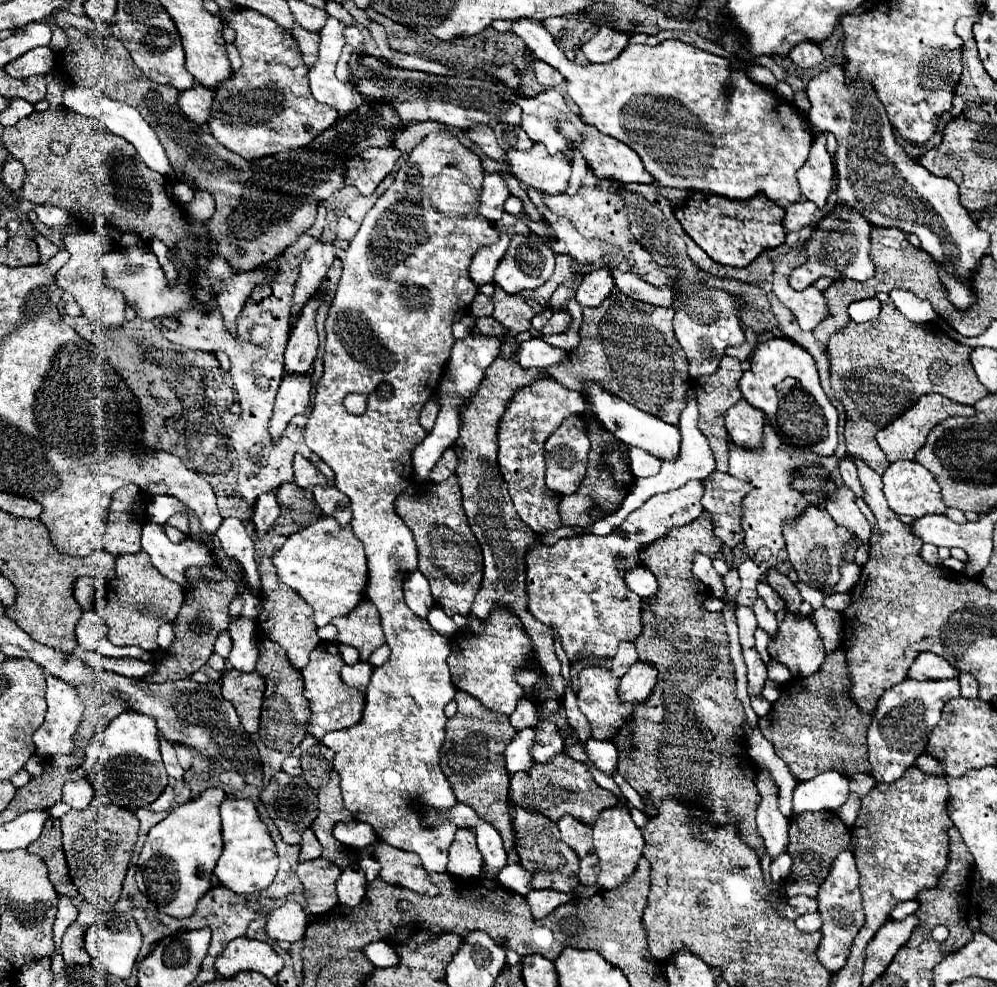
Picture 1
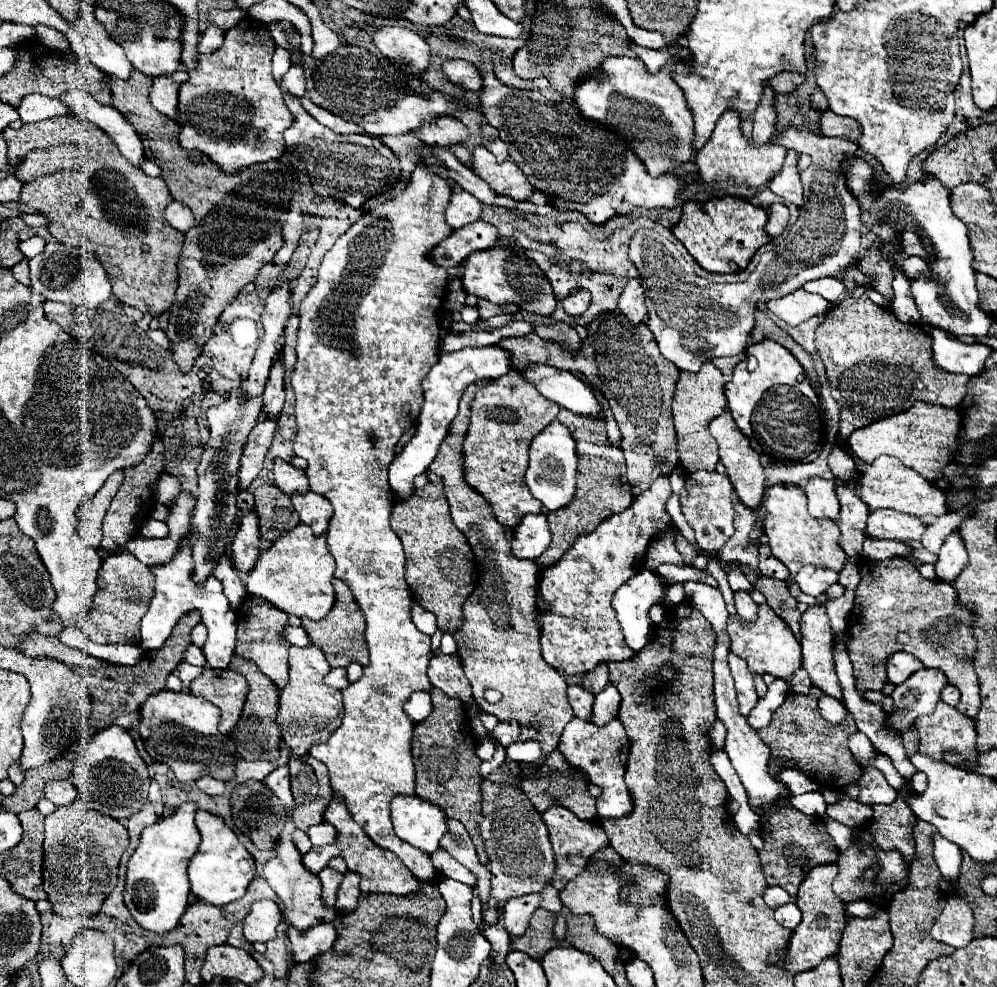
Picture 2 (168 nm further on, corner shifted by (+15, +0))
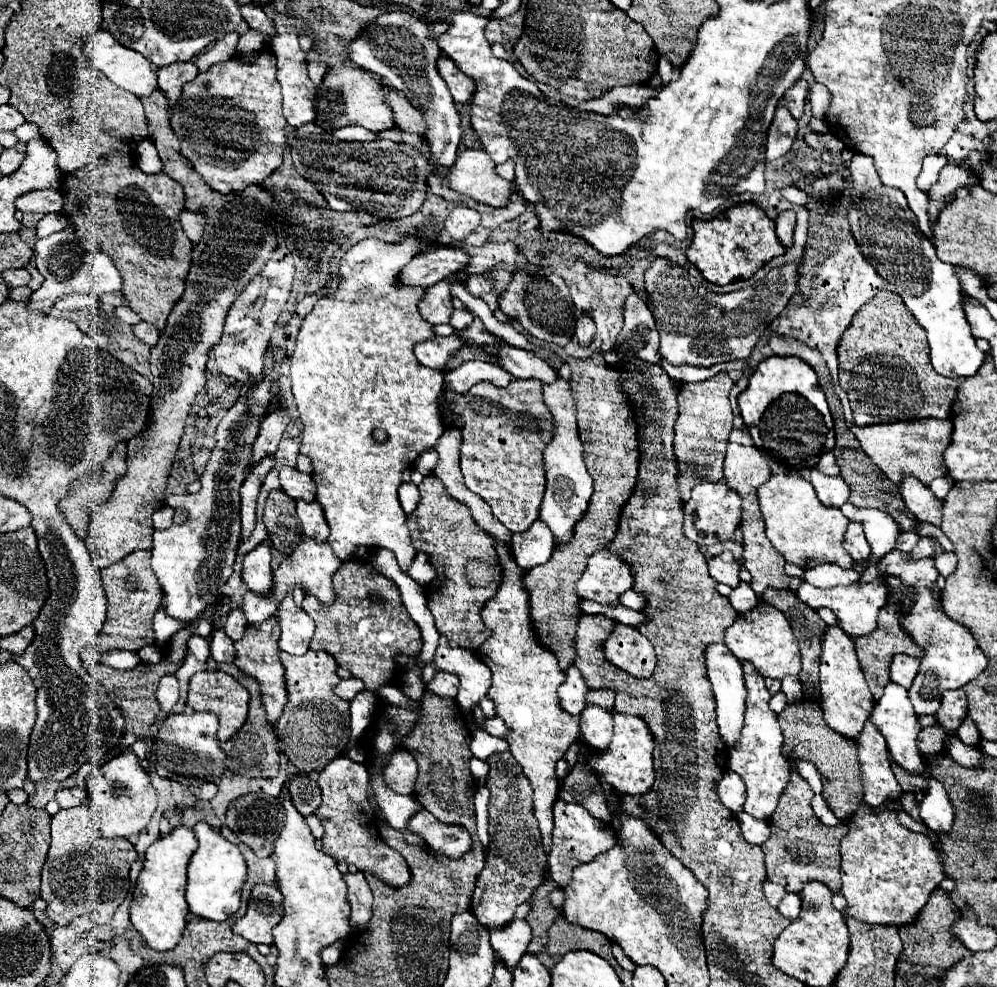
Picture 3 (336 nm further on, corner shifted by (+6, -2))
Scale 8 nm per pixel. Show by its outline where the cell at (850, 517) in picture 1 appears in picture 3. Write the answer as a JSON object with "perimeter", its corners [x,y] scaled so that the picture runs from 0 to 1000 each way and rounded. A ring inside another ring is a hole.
{"perimeter":[[[813,475],[813,483],[811,483],[813,491],[819,497],[819,504],[825,512],[829,514],[844,514],[846,510],[850,510],[852,506],[852,491],[846,487],[844,481],[834,483],[823,479],[821,475]]]}

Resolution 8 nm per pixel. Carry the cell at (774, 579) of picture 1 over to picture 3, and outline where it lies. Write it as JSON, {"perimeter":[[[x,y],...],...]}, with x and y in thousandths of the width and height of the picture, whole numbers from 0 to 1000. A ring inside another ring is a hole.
{"perimeter":[[[769,597],[765,601],[765,609],[779,615],[787,625],[789,629],[793,631],[793,637],[799,645],[799,651],[803,656],[803,692],[805,692],[805,702],[807,702],[807,710],[819,710],[821,704],[815,704],[815,702],[821,702],[821,664],[823,664],[823,645],[827,643],[827,637],[829,637],[829,631],[819,623],[817,617],[813,617],[811,613],[803,611],[803,607],[799,607],[793,599],[781,599],[781,597]]]}

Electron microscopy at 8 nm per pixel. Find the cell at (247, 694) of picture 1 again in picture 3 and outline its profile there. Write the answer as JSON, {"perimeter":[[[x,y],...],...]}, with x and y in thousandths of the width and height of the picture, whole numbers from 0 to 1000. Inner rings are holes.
{"perimeter":[[[202,680],[192,686],[188,714],[194,720],[212,720],[220,726],[220,741],[218,741],[220,751],[232,749],[244,737],[248,728],[248,712],[250,712],[250,702],[240,694],[238,688],[234,688],[224,680]]]}

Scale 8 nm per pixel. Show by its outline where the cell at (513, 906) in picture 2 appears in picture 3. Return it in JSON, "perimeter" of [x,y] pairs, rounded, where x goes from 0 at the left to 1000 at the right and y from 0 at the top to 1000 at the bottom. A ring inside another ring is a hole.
{"perimeter":[[[517,931],[503,943],[490,941],[490,945],[492,945],[492,959],[496,964],[498,974],[509,978],[509,982],[515,982],[521,976],[521,972],[527,968],[529,957],[533,953],[533,941],[529,933]]]}

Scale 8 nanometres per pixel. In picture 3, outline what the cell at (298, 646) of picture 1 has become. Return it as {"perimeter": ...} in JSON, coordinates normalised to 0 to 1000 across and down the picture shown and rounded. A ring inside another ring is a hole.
{"perimeter":[[[272,625],[270,629],[264,629],[260,635],[250,635],[236,651],[236,674],[250,686],[254,686],[262,696],[262,712],[268,724],[270,735],[278,733],[278,726],[282,724],[286,712],[288,712],[288,698],[286,698],[286,680],[280,670],[280,637],[278,637],[278,625]]]}

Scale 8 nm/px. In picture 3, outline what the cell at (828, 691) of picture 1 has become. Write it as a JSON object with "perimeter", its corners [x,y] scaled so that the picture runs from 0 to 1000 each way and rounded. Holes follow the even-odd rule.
{"perimeter":[[[801,710],[797,714],[789,714],[781,722],[781,735],[785,741],[785,765],[801,767],[817,773],[825,789],[825,807],[829,816],[842,830],[850,830],[866,812],[864,799],[864,777],[860,775],[860,757],[854,749],[838,743],[825,728],[825,720],[821,712]]]}

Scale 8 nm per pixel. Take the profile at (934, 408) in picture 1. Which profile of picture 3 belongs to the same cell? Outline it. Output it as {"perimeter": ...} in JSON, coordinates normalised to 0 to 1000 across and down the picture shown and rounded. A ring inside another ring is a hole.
{"perimeter":[[[922,425],[922,427],[902,427],[902,429],[882,429],[860,433],[854,431],[856,441],[864,449],[866,459],[898,489],[902,491],[906,483],[918,483],[926,491],[932,491],[940,483],[948,483],[950,475],[946,469],[946,457],[950,455],[956,439],[954,425]]]}

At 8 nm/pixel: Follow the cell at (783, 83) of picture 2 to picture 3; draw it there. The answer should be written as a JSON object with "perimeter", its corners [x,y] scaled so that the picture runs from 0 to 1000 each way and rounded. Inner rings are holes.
{"perimeter":[[[801,80],[793,90],[787,92],[785,106],[793,112],[795,121],[799,121],[799,123],[801,123],[803,117],[805,117],[805,106],[807,106],[809,94],[811,94],[811,86],[809,86],[809,82],[805,82],[805,80]]]}

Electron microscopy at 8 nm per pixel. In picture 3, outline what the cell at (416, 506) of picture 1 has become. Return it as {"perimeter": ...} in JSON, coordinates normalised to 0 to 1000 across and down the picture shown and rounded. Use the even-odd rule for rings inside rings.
{"perimeter":[[[428,481],[418,495],[422,506],[418,516],[408,524],[408,532],[416,556],[430,564],[430,570],[438,581],[430,595],[426,595],[428,615],[434,621],[442,643],[458,649],[464,658],[478,660],[484,649],[490,647],[490,637],[482,627],[482,617],[492,605],[496,605],[505,585],[505,576],[496,560],[496,548],[474,528],[466,510],[448,502],[446,491],[438,483]]]}

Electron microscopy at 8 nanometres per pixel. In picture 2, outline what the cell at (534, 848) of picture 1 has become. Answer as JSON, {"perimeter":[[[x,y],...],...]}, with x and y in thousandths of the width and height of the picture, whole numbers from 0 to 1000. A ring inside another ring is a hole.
{"perimeter":[[[506,771],[495,783],[485,789],[481,846],[491,866],[493,882],[493,905],[483,931],[487,935],[497,935],[497,919],[506,919],[506,915],[514,909],[544,905],[544,901],[554,893],[554,887],[558,884],[556,862],[552,858],[546,832],[522,799],[518,775],[514,775],[512,771]]]}

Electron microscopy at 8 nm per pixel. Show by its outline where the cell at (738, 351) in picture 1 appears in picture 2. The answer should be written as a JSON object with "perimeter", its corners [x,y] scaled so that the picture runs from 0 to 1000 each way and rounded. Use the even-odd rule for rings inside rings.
{"perimeter":[[[718,362],[718,364],[714,364],[714,368],[726,378],[726,382],[728,382],[728,386],[732,384],[732,380],[734,380],[734,374],[738,372],[738,368],[742,366],[742,362]]]}

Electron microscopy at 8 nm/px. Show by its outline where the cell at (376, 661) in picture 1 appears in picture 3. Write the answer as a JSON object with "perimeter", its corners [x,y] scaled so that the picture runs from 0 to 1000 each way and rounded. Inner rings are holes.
{"perimeter":[[[352,686],[352,688],[342,688],[340,694],[336,696],[338,706],[342,706],[342,708],[346,708],[346,710],[352,710],[360,700],[364,700],[364,690],[358,690],[356,686]]]}

